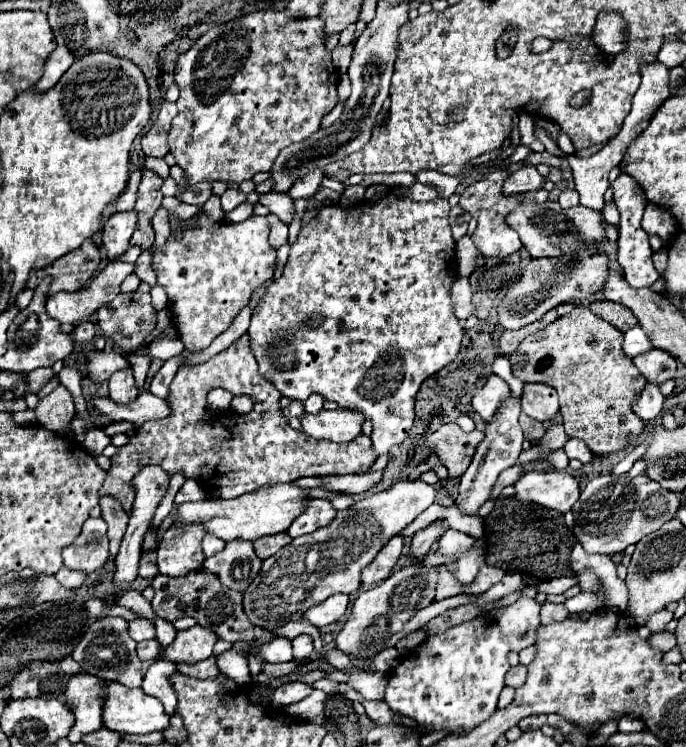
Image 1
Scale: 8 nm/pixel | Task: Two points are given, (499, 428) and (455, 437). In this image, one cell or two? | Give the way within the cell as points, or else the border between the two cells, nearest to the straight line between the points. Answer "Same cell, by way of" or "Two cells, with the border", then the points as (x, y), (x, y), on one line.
Two cells, with the border (460, 478), (468, 469), (469, 462), (473, 459), (477, 446), (481, 443), (481, 440), (484, 440), (484, 432)

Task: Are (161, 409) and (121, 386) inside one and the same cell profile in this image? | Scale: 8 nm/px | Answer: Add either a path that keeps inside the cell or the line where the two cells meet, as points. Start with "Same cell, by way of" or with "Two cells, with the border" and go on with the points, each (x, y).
Two cells, with the border (109, 398), (118, 405), (129, 405), (136, 400), (139, 392)

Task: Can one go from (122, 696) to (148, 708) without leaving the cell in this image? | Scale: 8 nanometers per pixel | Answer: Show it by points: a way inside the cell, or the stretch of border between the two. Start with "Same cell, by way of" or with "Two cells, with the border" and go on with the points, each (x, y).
Same cell, by way of (135, 703)

